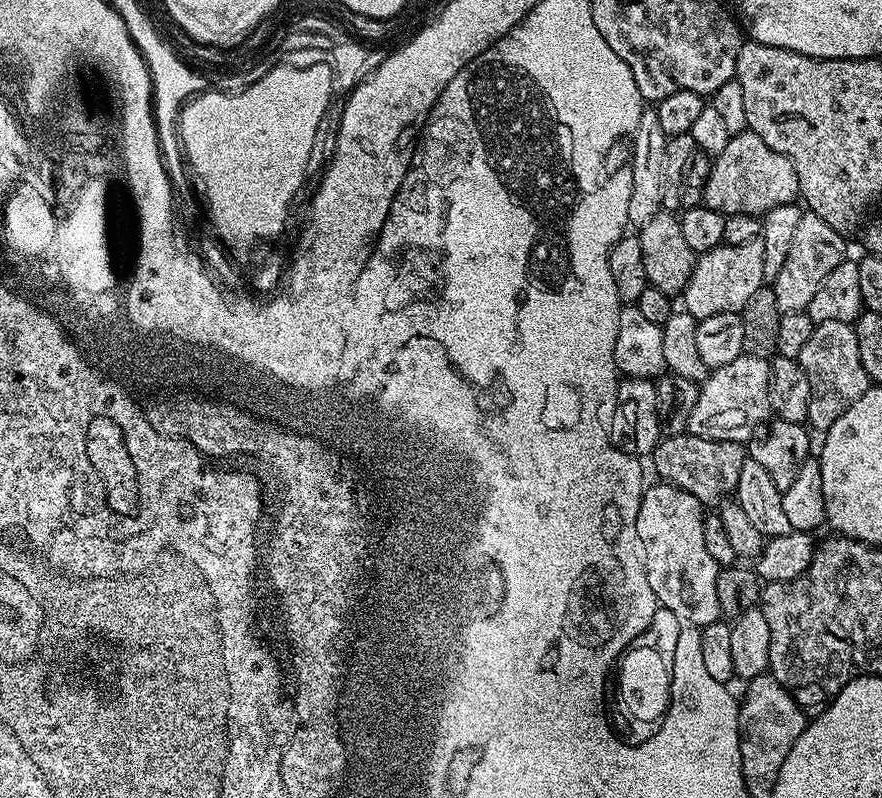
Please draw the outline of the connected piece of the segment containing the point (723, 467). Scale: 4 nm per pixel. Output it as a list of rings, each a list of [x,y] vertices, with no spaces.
[[[668,434],[652,449],[650,460],[661,481],[694,494],[705,506],[719,505],[733,495],[738,486],[738,474],[746,459],[743,443],[698,438],[687,434]]]

